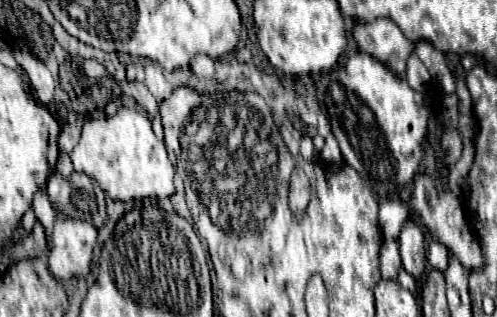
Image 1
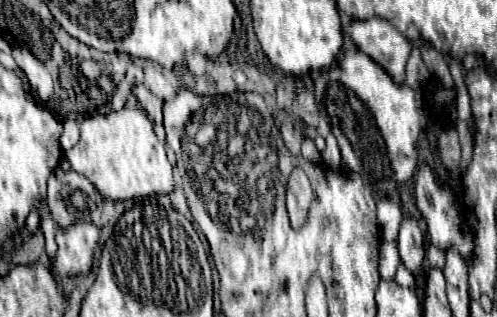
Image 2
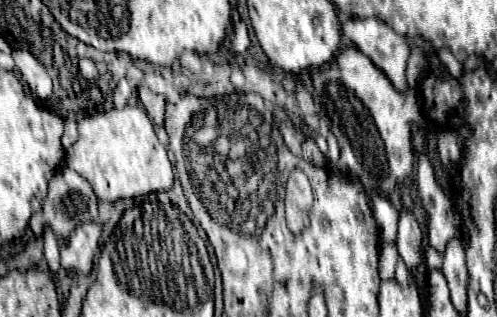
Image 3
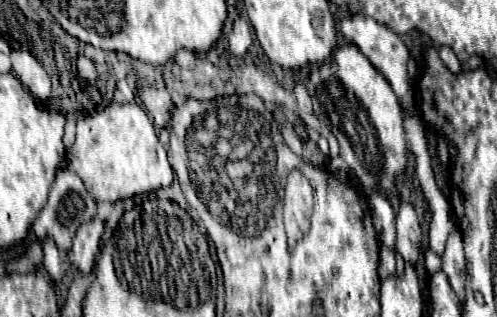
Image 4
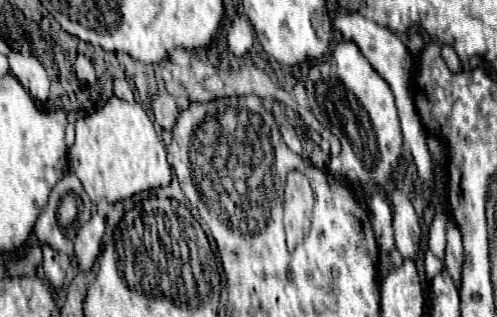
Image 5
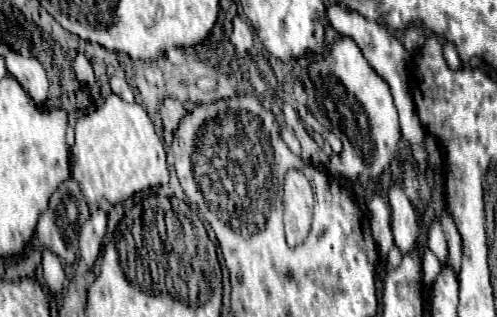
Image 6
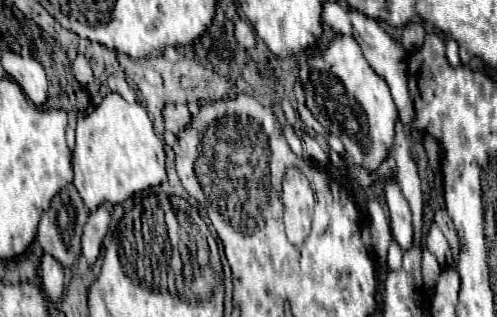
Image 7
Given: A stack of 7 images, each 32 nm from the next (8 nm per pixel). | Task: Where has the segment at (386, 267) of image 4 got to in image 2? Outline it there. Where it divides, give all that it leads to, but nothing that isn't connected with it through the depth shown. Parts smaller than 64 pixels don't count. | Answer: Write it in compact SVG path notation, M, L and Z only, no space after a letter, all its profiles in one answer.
M384 242L380 246L380 278L394 280L398 262L400 262L400 256L398 256L396 242Z

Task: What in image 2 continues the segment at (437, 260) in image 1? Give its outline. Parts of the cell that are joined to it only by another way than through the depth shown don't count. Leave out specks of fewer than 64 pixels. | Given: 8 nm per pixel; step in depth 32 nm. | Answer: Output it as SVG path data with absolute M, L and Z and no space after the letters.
M428 246L426 260L428 260L430 268L444 268L444 252L440 252L440 248L436 248L436 246Z

